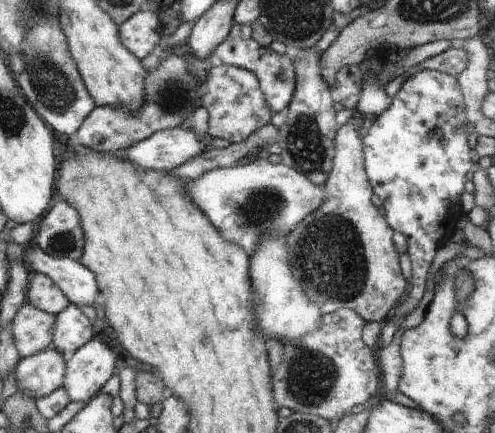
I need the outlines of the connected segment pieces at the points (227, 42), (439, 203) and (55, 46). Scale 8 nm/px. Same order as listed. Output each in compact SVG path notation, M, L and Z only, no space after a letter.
M233 23L228 36L216 46L214 51L223 64L251 70L257 76L260 90L264 93L273 114L284 110L290 104L295 87L295 70L291 52L288 55L280 55L270 47L258 45L251 35L251 26L238 23Z
M424 69L416 71L403 82L390 106L377 116L368 134L362 139L365 171L370 186L382 202L384 216L390 228L406 236L406 252L413 270L407 294L392 310L387 320L400 318L401 322L418 306L426 292L428 270L436 252L450 240L464 216L460 196L470 187L469 176L474 163L474 152L468 145L467 134L464 97L457 77Z
M40 15L27 30L23 42L21 54L24 68L14 75L20 94L52 131L73 139L91 110L97 106L72 58L67 36L54 17Z

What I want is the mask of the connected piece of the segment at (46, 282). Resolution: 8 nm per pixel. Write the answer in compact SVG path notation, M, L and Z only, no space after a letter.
M42 273L34 274L34 278L30 280L26 301L32 306L53 315L62 312L71 304L56 284Z

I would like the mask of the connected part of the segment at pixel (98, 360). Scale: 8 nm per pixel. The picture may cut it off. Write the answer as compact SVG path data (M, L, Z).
M90 339L82 348L67 357L63 386L71 402L87 401L114 374L116 355L103 341Z

